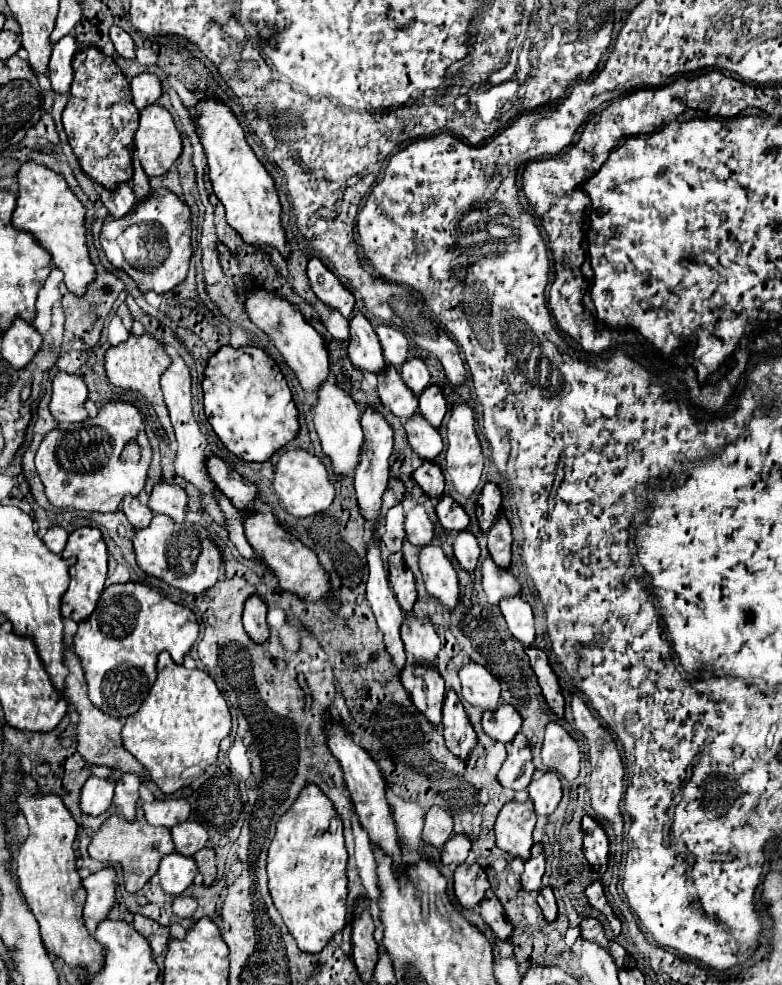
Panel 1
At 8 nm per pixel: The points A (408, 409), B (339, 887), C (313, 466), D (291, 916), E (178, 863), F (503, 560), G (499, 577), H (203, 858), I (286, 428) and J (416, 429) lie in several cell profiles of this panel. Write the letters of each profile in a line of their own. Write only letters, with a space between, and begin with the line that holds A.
A
B D
C
E
F
G
H
I
J

